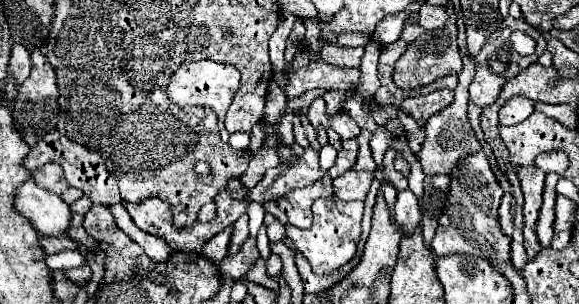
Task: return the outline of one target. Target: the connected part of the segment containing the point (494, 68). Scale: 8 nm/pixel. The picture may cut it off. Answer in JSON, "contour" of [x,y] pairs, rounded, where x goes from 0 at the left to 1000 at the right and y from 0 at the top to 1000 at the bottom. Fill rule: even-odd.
{"contour":[[[884,53],[870,59],[870,66],[864,72],[860,99],[843,118],[839,145],[832,151],[832,164],[829,164],[826,184],[819,191],[822,250],[819,250],[815,276],[812,276],[812,329],[815,329],[819,342],[826,342],[826,349],[846,349],[846,342],[853,342],[857,322],[860,322],[860,309],[864,309],[864,296],[867,296],[867,283],[870,283],[870,270],[874,270],[877,257],[891,250],[898,230],[905,230],[905,224],[915,217],[919,204],[926,204],[926,191],[929,191],[940,164],[943,164],[943,132],[936,125],[936,112],[933,112],[926,92],[919,92],[915,79],[908,79],[902,59],[898,59],[898,66],[888,66]],[[888,99],[898,99],[898,105],[905,105],[905,112],[919,112],[919,125],[926,132],[926,171],[922,171],[922,178],[915,178],[915,184],[898,184],[898,178],[884,158],[884,145],[881,145],[881,112],[884,112]]]}

